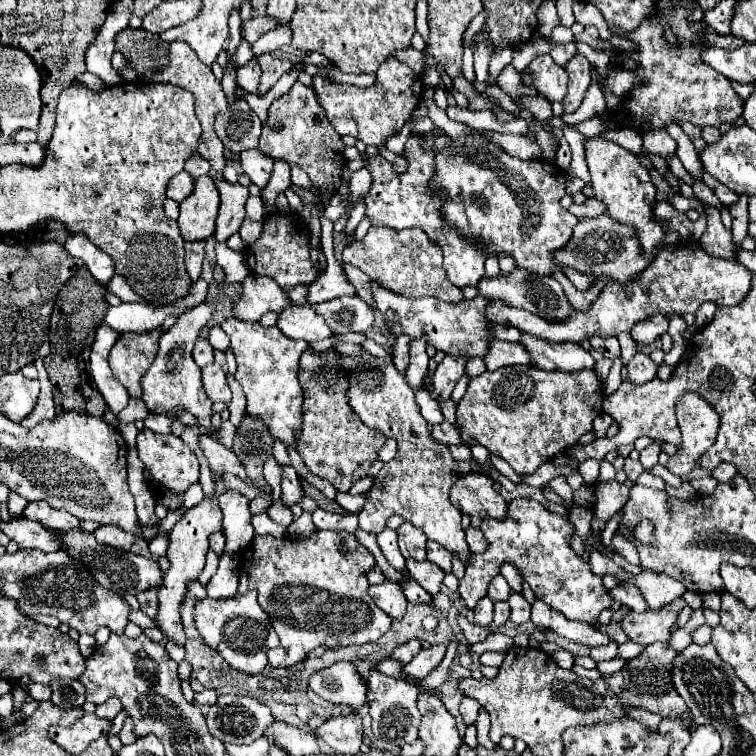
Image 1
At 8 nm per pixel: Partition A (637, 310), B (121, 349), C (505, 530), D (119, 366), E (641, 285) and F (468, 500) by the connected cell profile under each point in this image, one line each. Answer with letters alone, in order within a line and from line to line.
A E
B D
C
F

